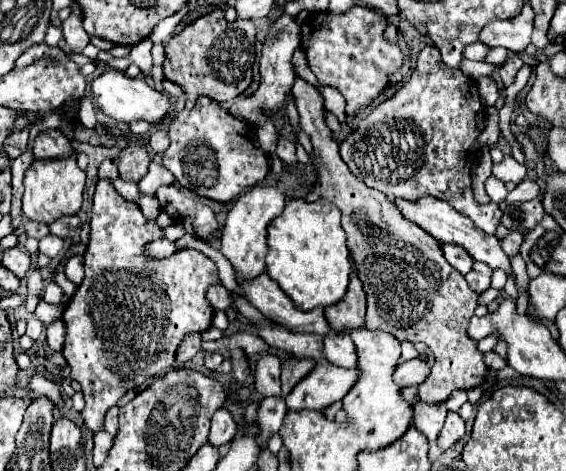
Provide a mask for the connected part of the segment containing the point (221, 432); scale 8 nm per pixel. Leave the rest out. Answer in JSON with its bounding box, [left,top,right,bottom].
[208,407,238,447]

